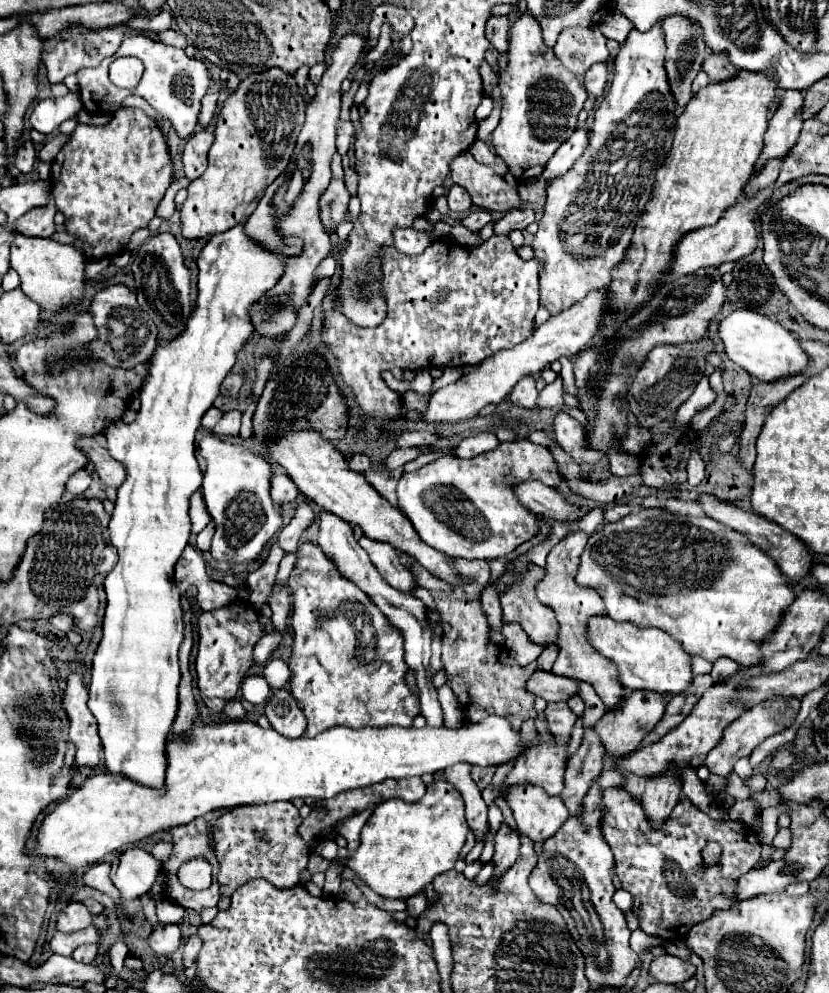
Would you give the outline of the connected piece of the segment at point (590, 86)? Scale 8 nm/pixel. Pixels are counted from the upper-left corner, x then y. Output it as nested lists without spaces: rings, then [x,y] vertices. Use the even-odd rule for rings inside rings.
[[[593,64],[583,78],[583,86],[587,90],[589,96],[601,98],[603,90],[605,90],[605,82],[607,82],[607,64]]]

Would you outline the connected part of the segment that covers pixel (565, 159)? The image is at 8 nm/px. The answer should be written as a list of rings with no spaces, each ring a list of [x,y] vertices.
[[[587,126],[577,128],[571,134],[571,138],[559,146],[559,150],[553,154],[553,158],[545,164],[545,170],[541,176],[545,180],[553,180],[553,178],[565,174],[577,162],[577,158],[581,158],[581,154],[585,152],[585,146],[589,146],[589,128]]]

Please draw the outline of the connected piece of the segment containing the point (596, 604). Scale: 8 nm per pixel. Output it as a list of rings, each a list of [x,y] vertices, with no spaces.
[[[577,530],[577,532],[569,532],[559,544],[553,546],[553,550],[547,554],[545,576],[537,582],[535,592],[537,592],[537,598],[545,606],[551,606],[555,610],[557,622],[559,622],[559,632],[557,632],[559,656],[553,664],[553,672],[559,674],[559,676],[589,682],[595,688],[595,692],[599,694],[599,698],[603,700],[603,704],[607,708],[615,708],[617,702],[621,702],[621,698],[623,698],[621,682],[617,680],[617,670],[607,658],[603,658],[599,652],[595,652],[595,648],[585,638],[587,620],[593,614],[605,614],[605,606],[603,606],[599,594],[593,588],[583,588],[575,582],[579,556],[581,556],[581,550],[587,544],[587,538],[589,536],[585,532]]]

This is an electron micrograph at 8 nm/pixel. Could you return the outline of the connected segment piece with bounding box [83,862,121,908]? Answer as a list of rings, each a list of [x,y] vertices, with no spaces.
[[[101,862],[101,864],[93,866],[91,870],[85,872],[83,882],[85,882],[85,886],[89,886],[89,888],[97,888],[97,890],[101,890],[101,892],[107,892],[107,894],[115,900],[115,904],[117,904],[117,908],[119,908],[119,904],[121,904],[121,900],[119,900],[119,890],[113,886],[113,882],[111,882],[111,878],[109,878],[109,868],[111,868],[109,862]]]

